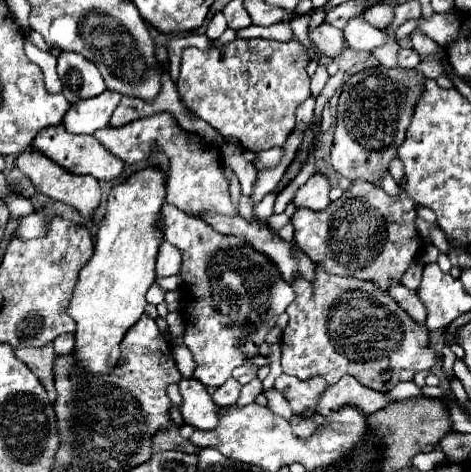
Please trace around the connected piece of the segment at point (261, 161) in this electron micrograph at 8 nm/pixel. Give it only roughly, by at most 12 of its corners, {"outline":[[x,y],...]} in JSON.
{"outline":[[273,147],[257,154],[253,165],[257,170],[279,163],[282,147]]}

